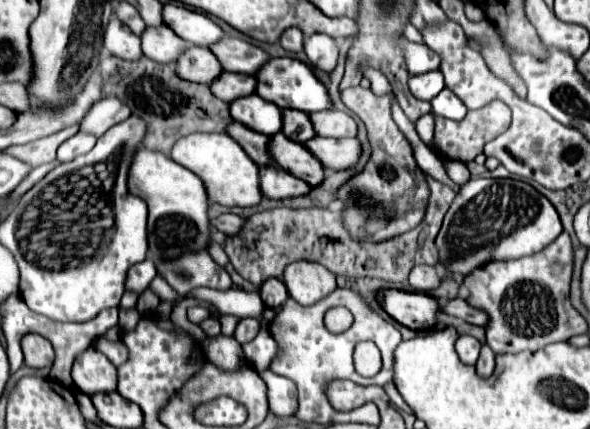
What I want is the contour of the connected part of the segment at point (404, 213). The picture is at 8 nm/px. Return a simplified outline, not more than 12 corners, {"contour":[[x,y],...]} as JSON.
{"contour":[[342,90],[372,158],[338,190],[354,238],[412,230],[430,194],[392,92]]}

